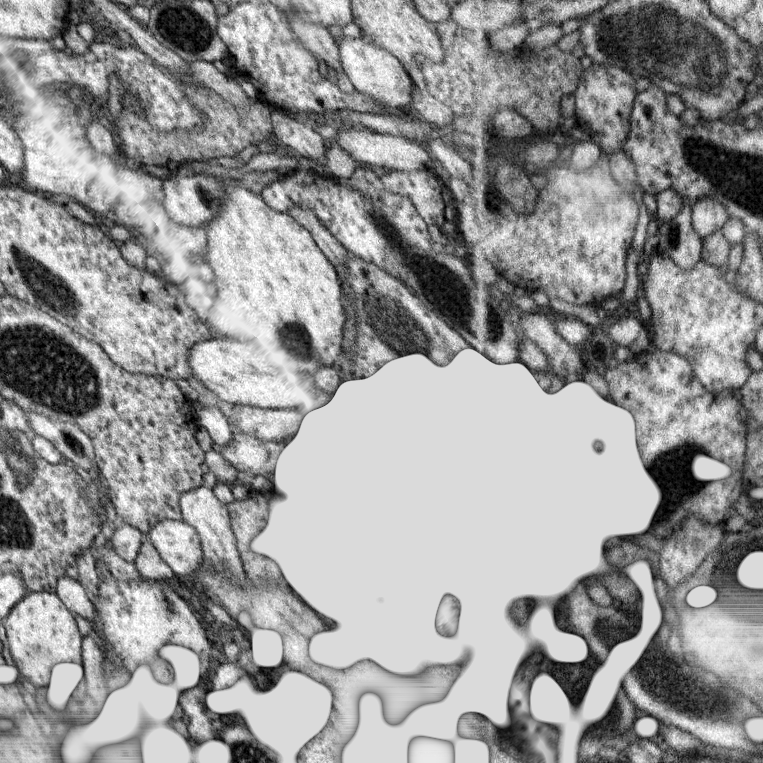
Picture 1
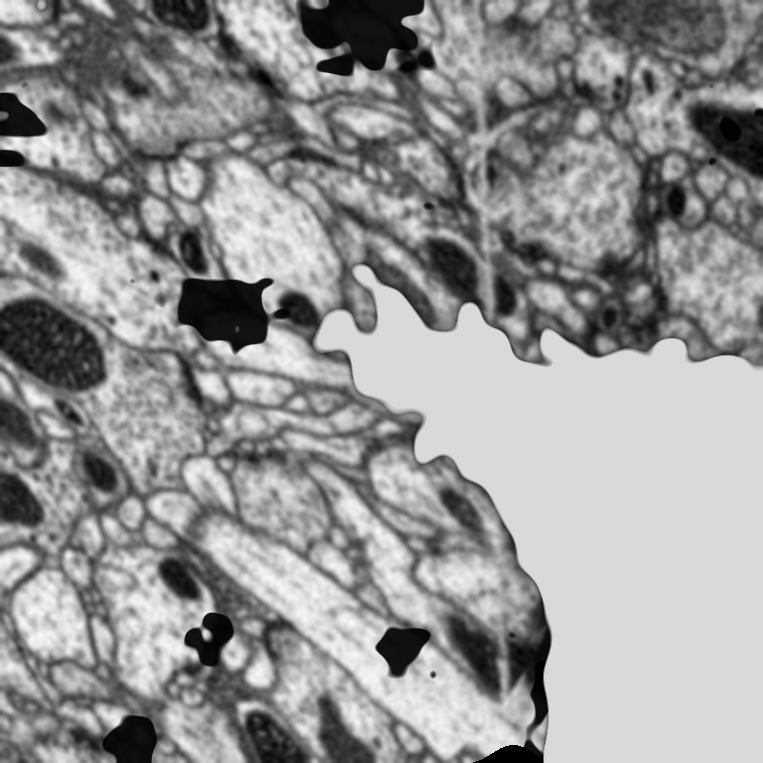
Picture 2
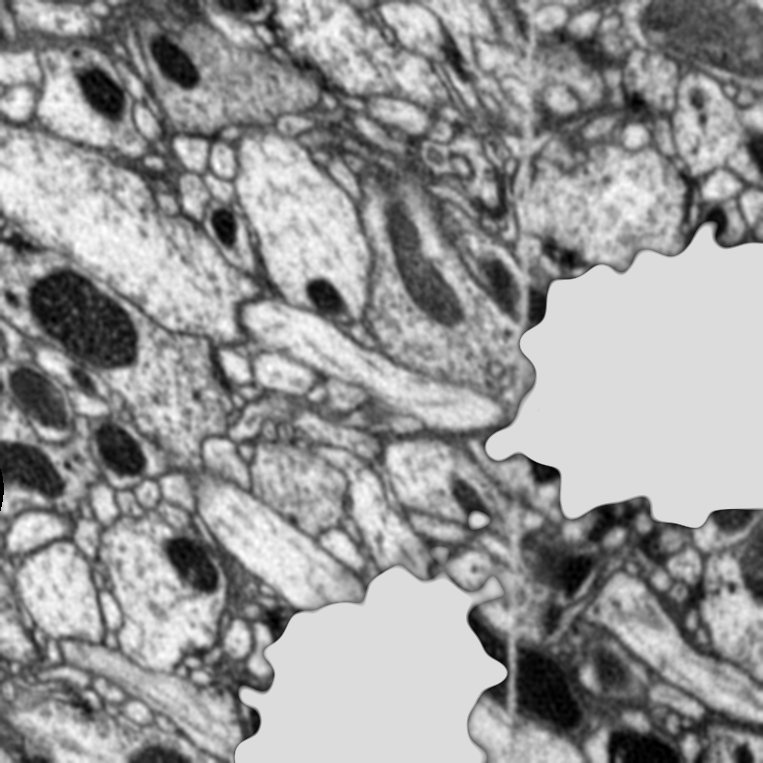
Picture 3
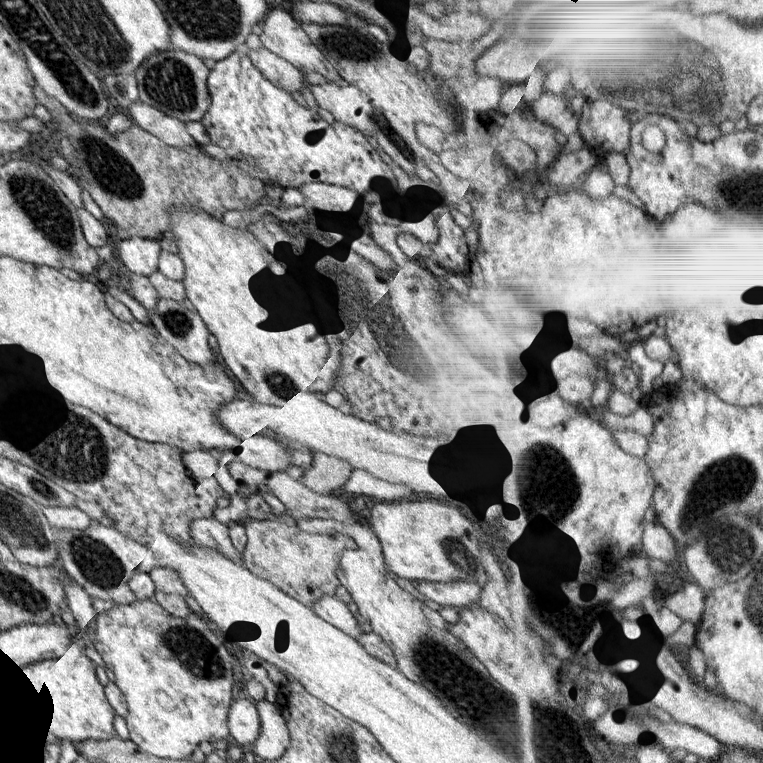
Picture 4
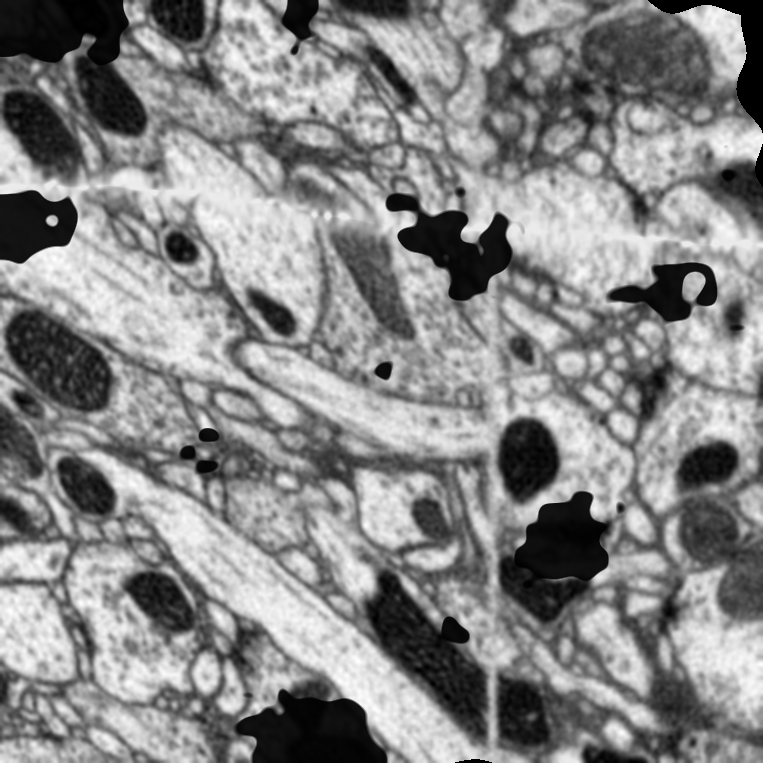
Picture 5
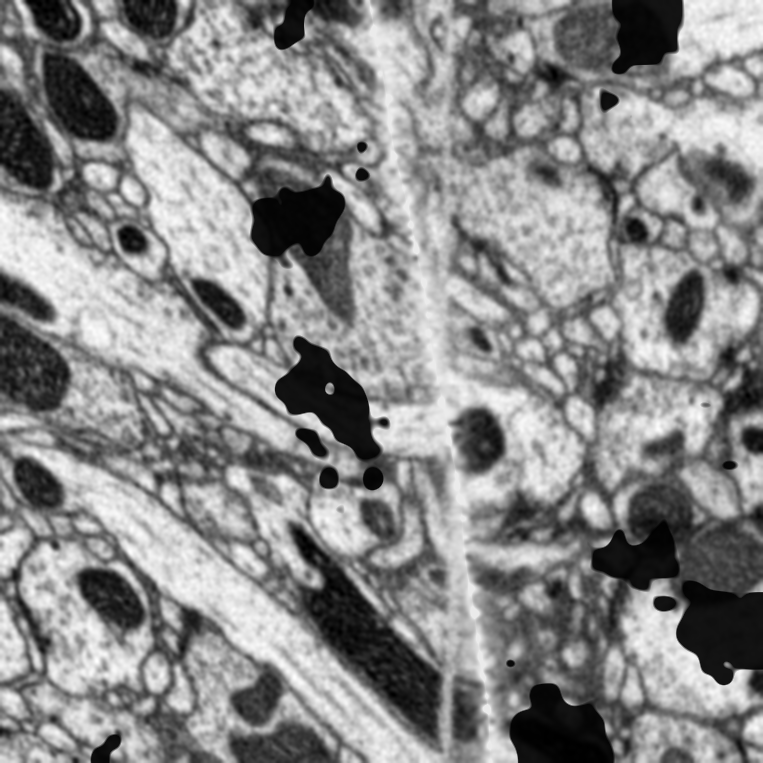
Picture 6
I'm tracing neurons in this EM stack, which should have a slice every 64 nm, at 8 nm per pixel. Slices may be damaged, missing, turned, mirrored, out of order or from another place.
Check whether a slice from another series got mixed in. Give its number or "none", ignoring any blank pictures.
none

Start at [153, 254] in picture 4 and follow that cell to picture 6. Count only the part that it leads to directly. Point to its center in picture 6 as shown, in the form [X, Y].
[103, 177]

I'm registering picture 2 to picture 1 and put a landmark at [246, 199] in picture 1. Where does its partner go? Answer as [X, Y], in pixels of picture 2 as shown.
[250, 180]

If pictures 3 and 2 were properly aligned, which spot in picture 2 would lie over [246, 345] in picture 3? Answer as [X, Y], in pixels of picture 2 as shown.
[215, 358]

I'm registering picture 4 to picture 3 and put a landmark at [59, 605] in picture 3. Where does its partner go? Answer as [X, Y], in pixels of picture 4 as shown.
[69, 706]

